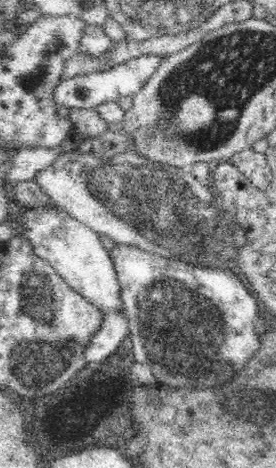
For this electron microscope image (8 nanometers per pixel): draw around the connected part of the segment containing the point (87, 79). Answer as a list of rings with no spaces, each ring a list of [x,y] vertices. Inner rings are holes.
[[[142,55],[108,70],[62,79],[53,88],[51,94],[51,98],[54,99],[54,107],[60,109],[64,106],[70,110],[95,109],[100,104],[118,102],[124,96],[133,97],[146,84],[146,81],[150,80],[150,76],[158,70],[158,66],[164,59],[162,55]]]

